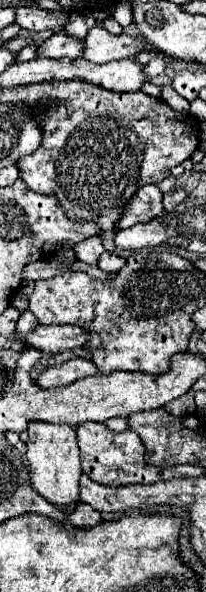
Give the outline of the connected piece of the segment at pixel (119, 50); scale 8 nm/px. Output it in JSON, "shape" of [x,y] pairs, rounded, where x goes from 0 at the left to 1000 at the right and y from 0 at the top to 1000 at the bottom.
{"shape":[[[451,44],[422,57],[403,98],[461,108],[519,108],[539,101],[665,95],[675,88],[733,84],[733,81],[752,84],[752,78],[733,78],[723,71],[694,71],[684,64],[646,64],[617,57],[549,61],[500,44]]]}

